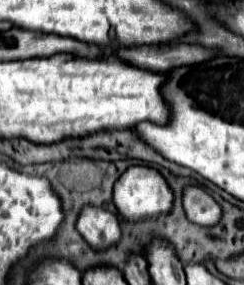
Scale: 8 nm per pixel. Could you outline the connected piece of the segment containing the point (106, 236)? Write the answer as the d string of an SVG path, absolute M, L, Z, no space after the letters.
M83 206L75 226L93 248L107 248L121 236L117 216L99 206Z

